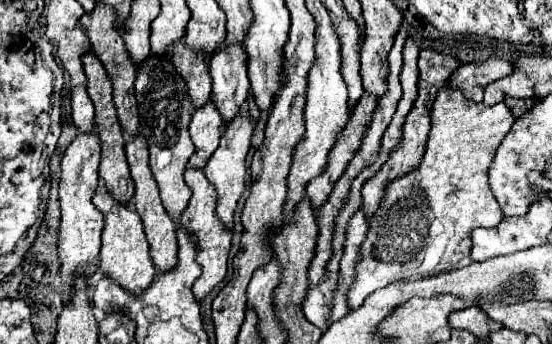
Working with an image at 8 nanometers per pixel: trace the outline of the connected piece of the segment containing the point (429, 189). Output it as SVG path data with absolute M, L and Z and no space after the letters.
M450 84L438 90L430 112L426 150L418 168L388 182L378 210L370 216L370 222L390 222L390 230L398 226L398 234L386 234L386 246L382 246L382 254L378 254L378 270L370 272L370 278L366 278L366 282L370 282L370 294L374 292L374 286L390 286L394 282L418 280L450 270L470 254L470 234L474 228L498 226L504 214L488 186L488 166L494 150L498 148L498 142L502 142L512 124L514 116L504 102L494 106L484 106L482 102L476 104L470 102L462 90L452 88Z

